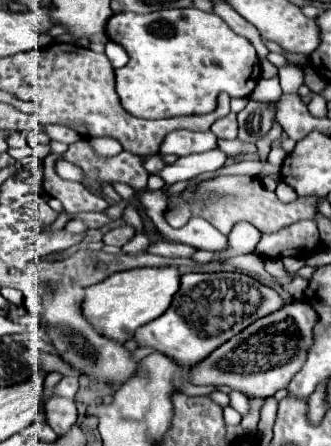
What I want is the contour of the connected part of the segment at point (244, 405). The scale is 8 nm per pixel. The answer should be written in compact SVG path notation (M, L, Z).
M231 392L229 398L231 398L231 406L233 406L239 414L245 416L245 414L249 412L249 398L247 398L245 394L241 394L241 392Z

